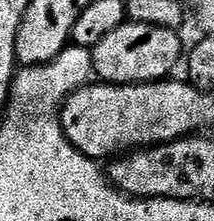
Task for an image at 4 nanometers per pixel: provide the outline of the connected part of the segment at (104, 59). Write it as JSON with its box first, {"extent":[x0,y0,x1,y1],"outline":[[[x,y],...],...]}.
{"extent":[91,21,185,85],"outline":[[[127,21],[117,27],[117,31],[109,31],[109,35],[105,35],[105,39],[91,49],[95,77],[108,85],[145,85],[148,81],[170,78],[178,65],[180,68],[185,53],[185,45],[183,49],[179,36],[173,29]]]}

